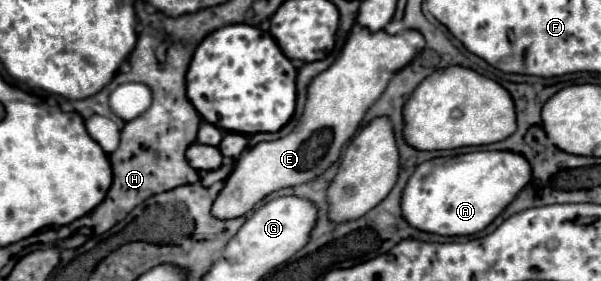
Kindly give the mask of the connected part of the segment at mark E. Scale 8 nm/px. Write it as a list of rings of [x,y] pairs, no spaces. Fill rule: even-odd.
[[[355,25],[335,63],[309,83],[305,111],[295,129],[283,139],[257,143],[235,161],[233,171],[225,179],[225,185],[211,207],[211,215],[221,221],[241,217],[269,193],[283,187],[303,185],[325,173],[337,161],[341,153],[339,149],[353,137],[365,111],[379,99],[395,71],[411,63],[423,47],[425,39],[419,31],[387,35],[385,31],[369,33]]]

